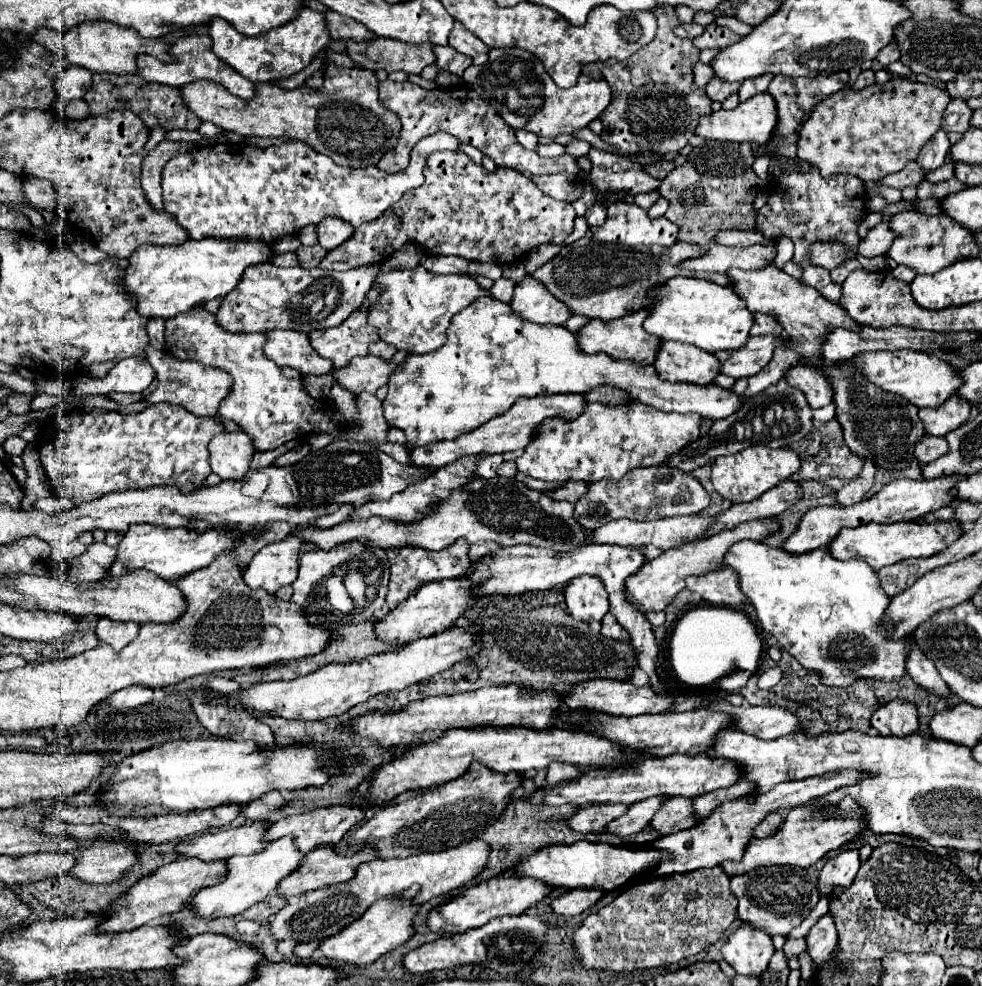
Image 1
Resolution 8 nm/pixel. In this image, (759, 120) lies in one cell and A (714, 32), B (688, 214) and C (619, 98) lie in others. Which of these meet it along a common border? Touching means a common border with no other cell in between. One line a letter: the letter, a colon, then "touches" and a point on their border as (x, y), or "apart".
A: apart
B: touches (733, 141)
C: touches (698, 121)

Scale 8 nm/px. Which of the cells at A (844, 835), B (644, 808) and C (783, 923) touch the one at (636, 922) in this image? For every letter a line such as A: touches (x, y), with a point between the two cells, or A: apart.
A: touches (725, 871)
B: apart
C: touches (734, 897)

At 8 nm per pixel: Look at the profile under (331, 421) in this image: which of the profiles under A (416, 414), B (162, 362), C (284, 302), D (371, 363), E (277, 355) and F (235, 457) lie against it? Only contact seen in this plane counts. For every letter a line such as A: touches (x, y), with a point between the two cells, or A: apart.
A: touches (384, 416)
B: touches (206, 365)
C: touches (234, 333)
D: touches (367, 392)
E: touches (275, 362)
F: touches (250, 437)

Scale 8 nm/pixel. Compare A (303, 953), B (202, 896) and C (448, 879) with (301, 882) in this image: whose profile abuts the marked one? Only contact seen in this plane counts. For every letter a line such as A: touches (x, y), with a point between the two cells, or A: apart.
A: apart
B: touches (288, 874)
C: touches (334, 884)

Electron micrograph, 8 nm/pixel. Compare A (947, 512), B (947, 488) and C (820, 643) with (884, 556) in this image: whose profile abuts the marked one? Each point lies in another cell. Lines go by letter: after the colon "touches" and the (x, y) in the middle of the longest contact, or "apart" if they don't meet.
A: touches (934, 521)
B: touches (869, 522)
C: touches (851, 559)

